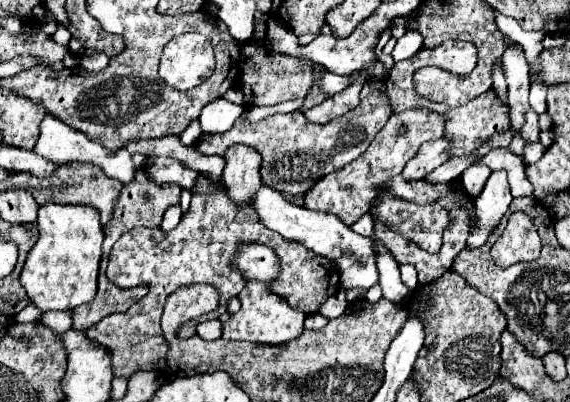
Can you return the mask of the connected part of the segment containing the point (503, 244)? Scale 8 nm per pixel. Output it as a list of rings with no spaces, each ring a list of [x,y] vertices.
[[[513,212],[505,226],[505,232],[491,248],[491,258],[499,268],[513,266],[517,262],[531,262],[539,258],[541,238],[535,224],[525,212]]]

